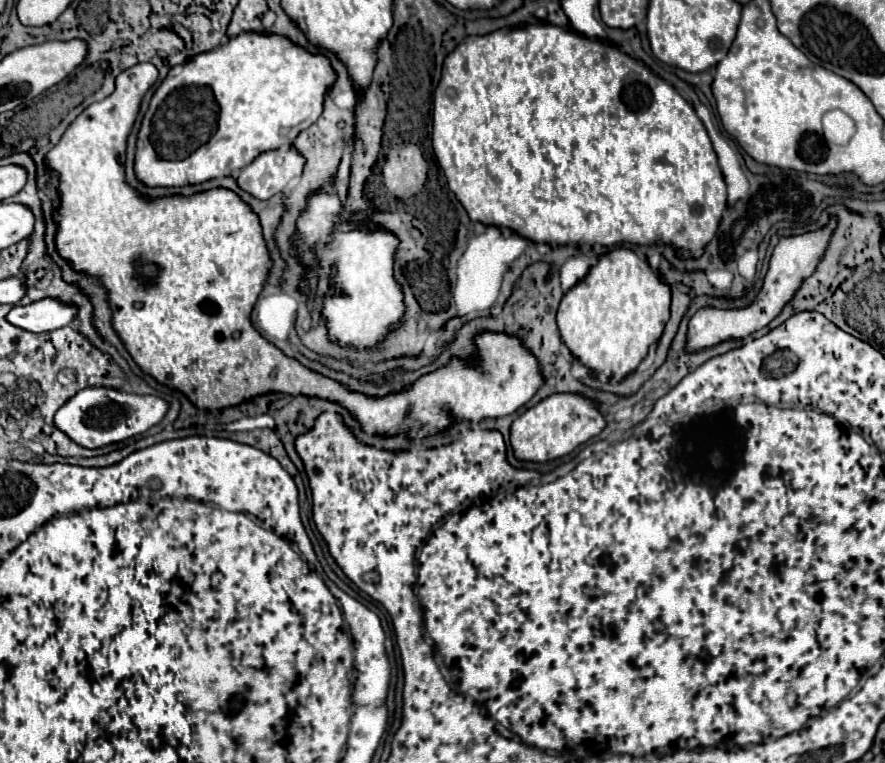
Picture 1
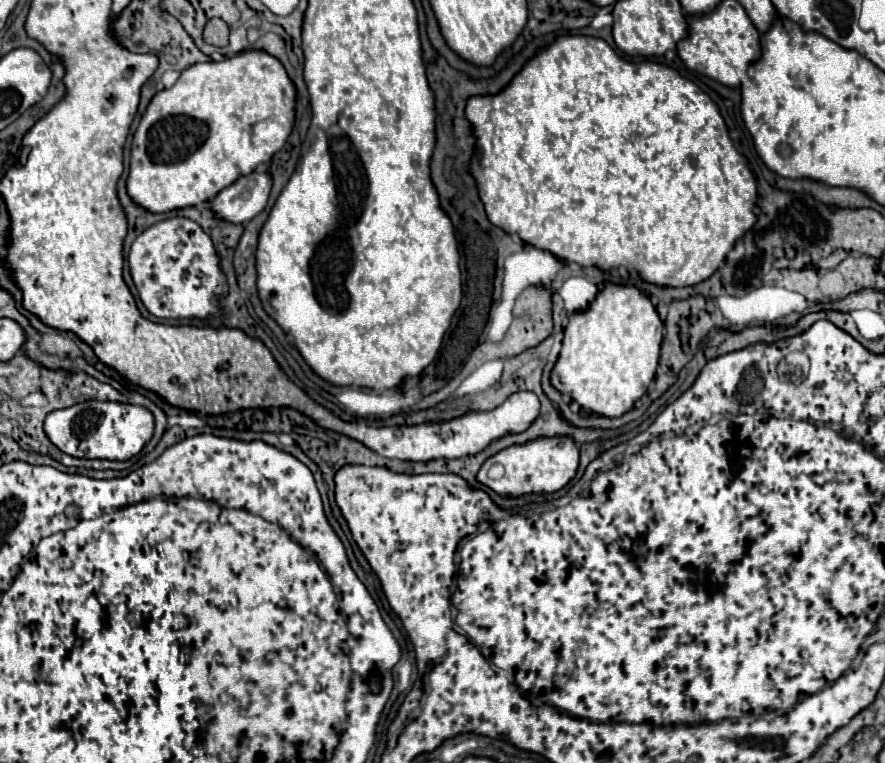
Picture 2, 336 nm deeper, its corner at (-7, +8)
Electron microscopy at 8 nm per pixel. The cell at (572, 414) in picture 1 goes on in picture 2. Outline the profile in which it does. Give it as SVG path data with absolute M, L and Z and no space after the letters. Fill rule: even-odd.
M549 436L549 438L535 438L525 444L513 444L493 454L481 466L477 480L493 488L495 492L509 494L509 496L521 496L521 494L531 494L531 492L549 494L549 492L561 490L575 476L577 466L579 466L579 444L571 436ZM495 462L503 464L505 468L505 474L499 480L491 480L487 474Z

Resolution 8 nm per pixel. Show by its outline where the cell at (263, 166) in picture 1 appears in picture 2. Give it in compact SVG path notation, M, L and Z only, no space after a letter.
M251 172L221 190L213 198L211 208L223 220L245 224L265 208L271 186L273 176L269 172Z

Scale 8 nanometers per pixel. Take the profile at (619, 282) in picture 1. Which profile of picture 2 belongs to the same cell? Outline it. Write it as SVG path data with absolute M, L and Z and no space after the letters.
M605 282L587 310L571 314L551 384L563 394L569 392L587 412L621 416L647 392L657 370L661 342L663 322L649 296L637 286Z

